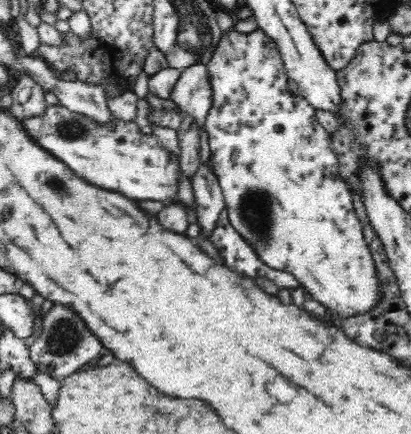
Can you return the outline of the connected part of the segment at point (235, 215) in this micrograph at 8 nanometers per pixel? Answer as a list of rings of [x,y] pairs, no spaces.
[[[232,29],[225,33],[216,53],[213,53],[211,62],[206,67],[208,83],[211,86],[211,107],[204,123],[205,131],[209,135],[208,142],[211,151],[208,163],[220,185],[231,225],[247,242],[251,243],[265,264],[293,274],[307,291],[307,296],[325,305],[330,315],[334,313],[339,317],[349,317],[366,312],[377,303],[377,299],[382,298],[382,295],[380,287],[378,287],[374,261],[364,240],[363,221],[359,220],[353,210],[353,200],[351,199],[353,193],[341,175],[338,156],[331,143],[332,134],[318,122],[315,115],[316,109],[313,109],[299,93],[294,94],[289,91],[289,87],[287,87],[289,76],[275,43],[260,30],[250,35],[241,35]]]

